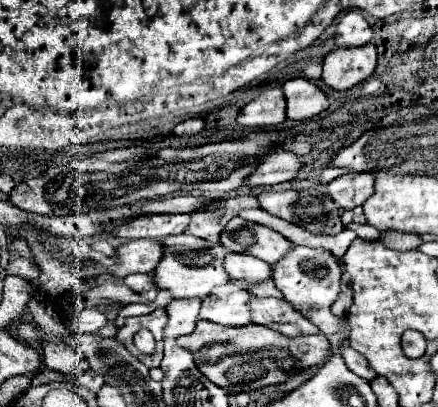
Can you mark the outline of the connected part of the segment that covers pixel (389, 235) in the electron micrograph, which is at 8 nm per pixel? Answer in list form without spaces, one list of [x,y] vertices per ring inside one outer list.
[[[384,232],[380,238],[392,250],[410,250],[422,244],[422,238],[416,234],[402,234],[402,232]]]

